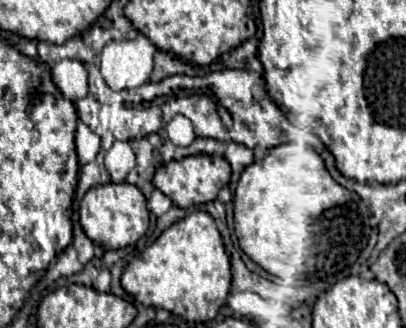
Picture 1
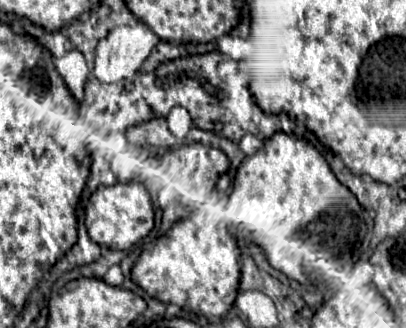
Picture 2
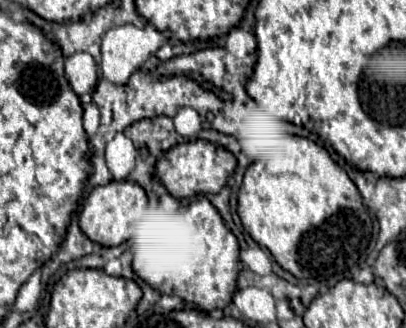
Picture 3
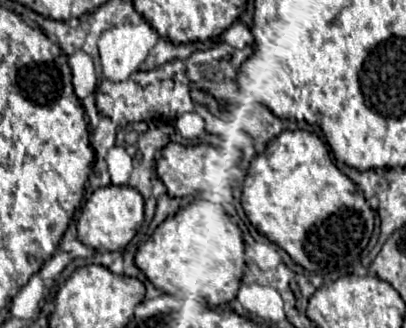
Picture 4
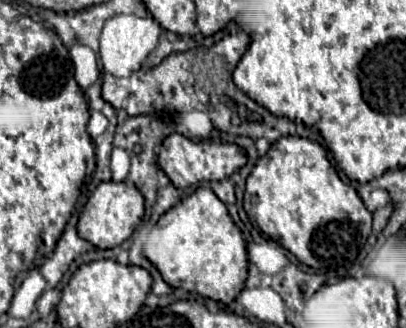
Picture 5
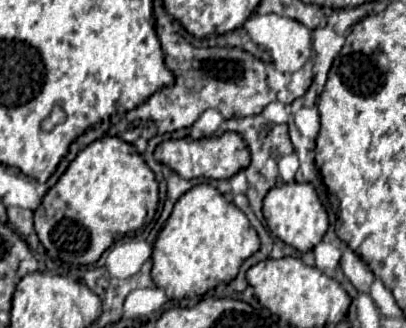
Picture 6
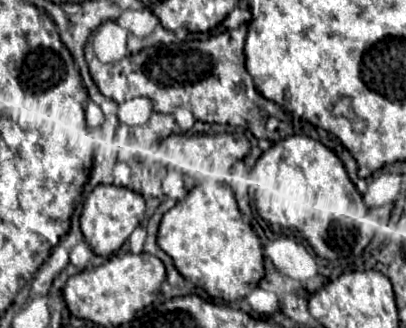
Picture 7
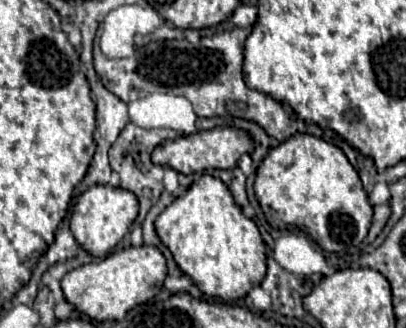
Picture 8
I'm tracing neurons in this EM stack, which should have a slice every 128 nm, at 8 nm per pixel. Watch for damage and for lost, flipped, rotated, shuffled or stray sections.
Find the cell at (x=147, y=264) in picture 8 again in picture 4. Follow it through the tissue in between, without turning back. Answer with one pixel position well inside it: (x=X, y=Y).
(x=93, y=302)

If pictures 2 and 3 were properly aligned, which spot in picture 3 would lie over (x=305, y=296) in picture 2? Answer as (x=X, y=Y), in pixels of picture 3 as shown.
(x=300, y=292)

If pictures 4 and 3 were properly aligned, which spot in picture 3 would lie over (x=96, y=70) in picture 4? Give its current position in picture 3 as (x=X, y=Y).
(x=98, y=66)

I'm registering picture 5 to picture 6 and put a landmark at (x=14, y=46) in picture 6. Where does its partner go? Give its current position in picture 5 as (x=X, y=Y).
(x=391, y=46)

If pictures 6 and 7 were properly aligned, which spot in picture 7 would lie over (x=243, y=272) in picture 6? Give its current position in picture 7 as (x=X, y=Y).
(x=166, y=273)

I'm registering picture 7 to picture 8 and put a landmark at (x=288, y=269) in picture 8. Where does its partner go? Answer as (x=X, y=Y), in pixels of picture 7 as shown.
(x=292, y=270)

